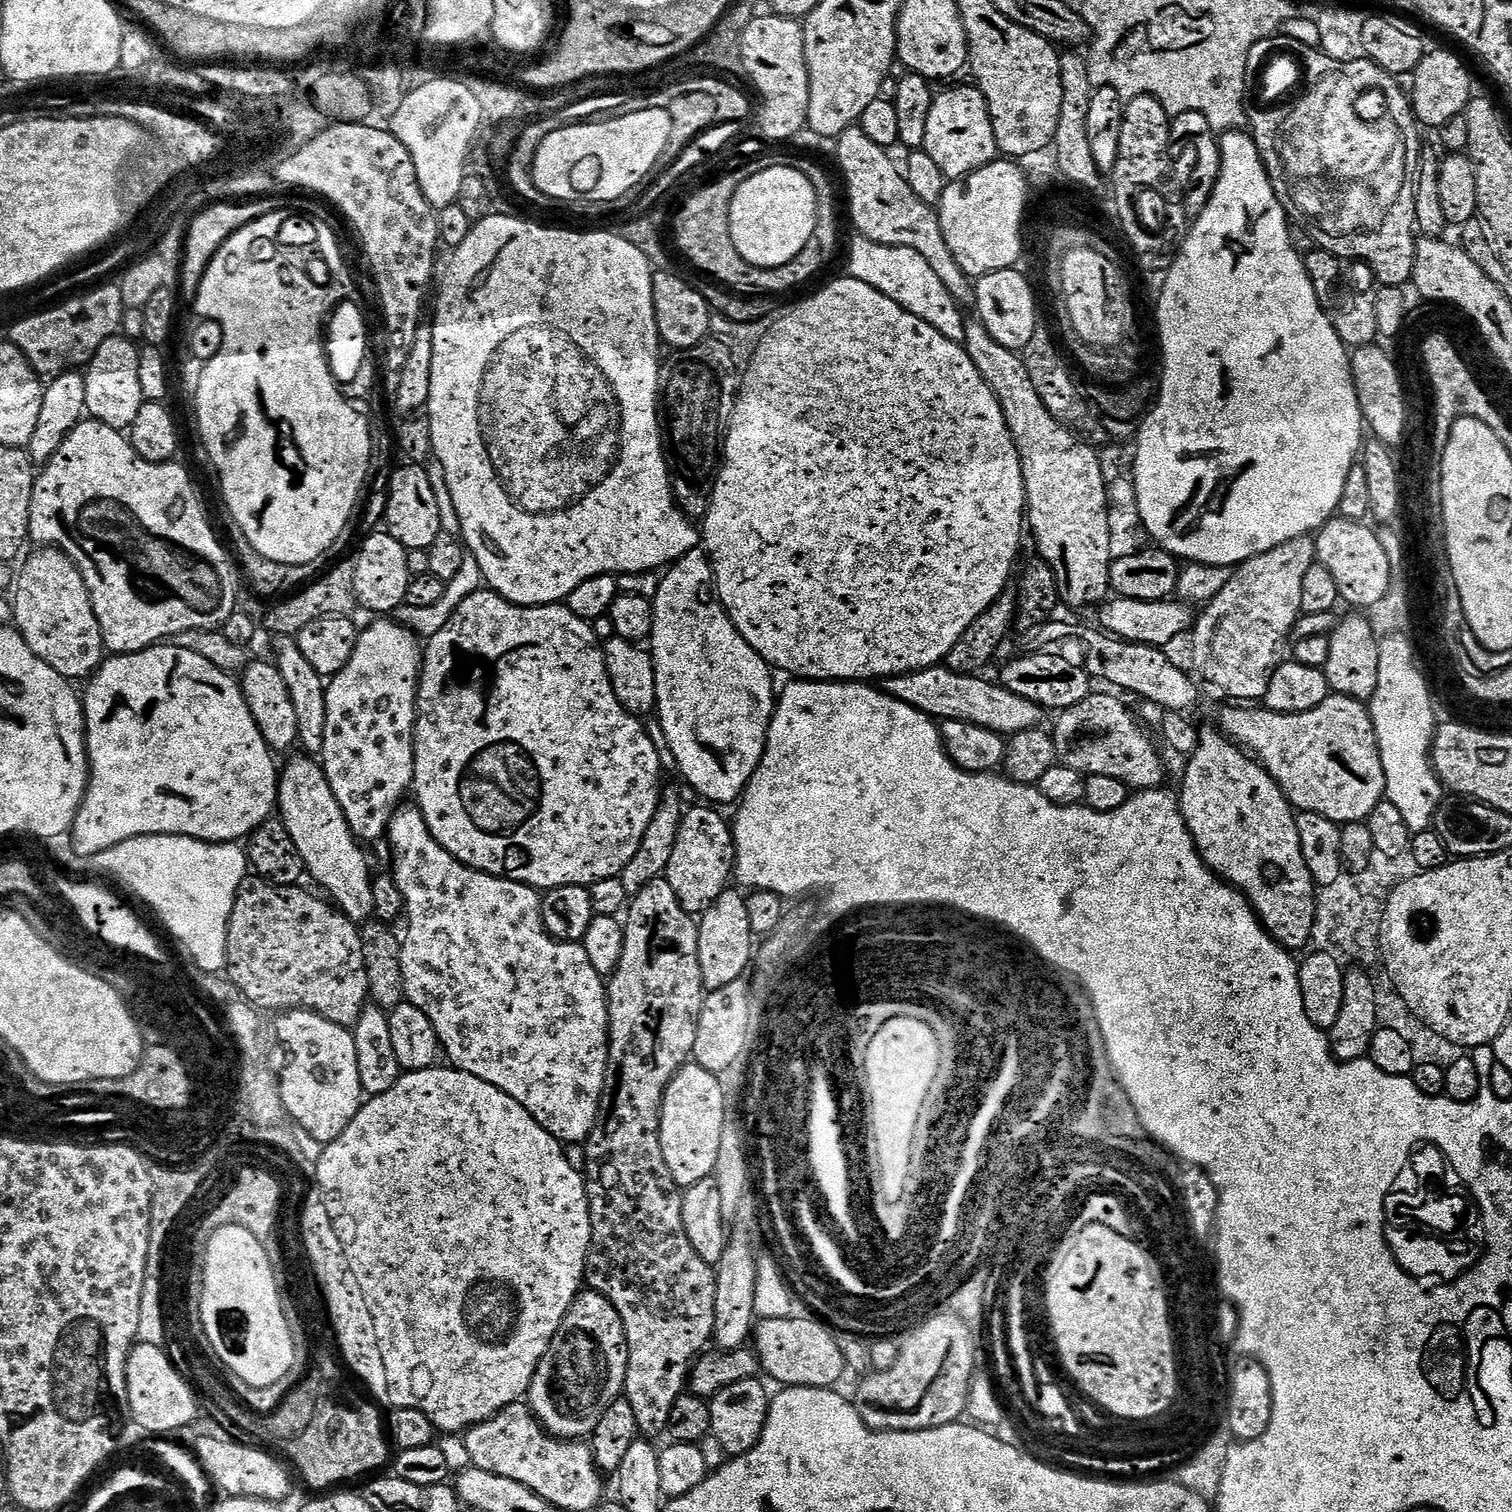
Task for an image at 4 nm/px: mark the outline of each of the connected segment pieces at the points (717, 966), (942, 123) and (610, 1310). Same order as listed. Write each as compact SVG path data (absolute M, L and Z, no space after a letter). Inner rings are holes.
M725 889L699 919L699 965L702 967L705 991L714 992L722 986L743 979L754 958L754 933L751 928L745 895Z
M975 85L937 93L926 124L923 151L940 166L947 179L963 179L991 164L999 155L985 96Z
M586 1292L577 1297L574 1305L576 1312L569 1313L563 1322L565 1329L571 1328L576 1333L567 1336L561 1350L559 1343L553 1342L540 1365L536 1367L536 1370L542 1370L542 1366L548 1366L546 1394L554 1400L554 1408L564 1410L568 1416L564 1420L556 1420L543 1426L550 1426L548 1432L551 1436L573 1442L591 1437L598 1422L602 1422L602 1414L606 1414L614 1401L621 1399L624 1379L628 1373L628 1339L618 1310L607 1302L589 1300ZM579 1311L584 1314L578 1314Z

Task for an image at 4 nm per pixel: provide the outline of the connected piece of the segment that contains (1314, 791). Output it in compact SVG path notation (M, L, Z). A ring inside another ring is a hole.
M1330 694L1321 704L1314 706L1314 710L1299 714L1269 712L1263 706L1232 707L1236 708L1221 710L1219 731L1264 765L1284 791L1284 796L1293 809L1322 815L1336 825L1343 826L1367 821L1374 806L1385 799L1386 778L1372 725L1372 714L1361 701L1349 696Z

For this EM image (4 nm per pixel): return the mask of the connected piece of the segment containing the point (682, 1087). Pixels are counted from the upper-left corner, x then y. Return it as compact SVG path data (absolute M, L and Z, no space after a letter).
M700 1062L685 1064L670 1082L668 1092L664 1096L664 1108L660 1111L662 1158L666 1158L666 1166L680 1189L690 1189L715 1173L718 1166L718 1152L721 1149L722 1126L723 1096L717 1073Z

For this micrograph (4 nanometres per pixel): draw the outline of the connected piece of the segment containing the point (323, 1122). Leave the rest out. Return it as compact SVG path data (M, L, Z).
M293 1010L277 1015L275 1020L275 1039L279 1043L281 1040L285 1050L288 1051L288 1065L285 1066L284 1072L282 1068L278 1076L284 1108L299 1128L308 1131L318 1142L325 1145L328 1141L341 1136L346 1126L350 1126L366 1096L360 1086L355 1038L349 1029L330 1022L325 1016L319 1016L317 1012Z

